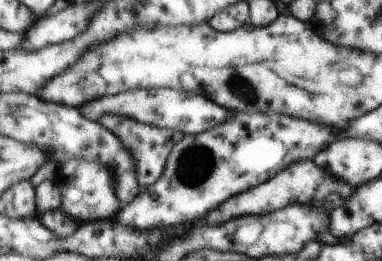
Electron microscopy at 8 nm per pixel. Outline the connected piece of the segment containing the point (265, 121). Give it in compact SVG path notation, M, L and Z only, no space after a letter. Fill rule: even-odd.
M274 112L272 115L261 113L230 113L229 118L211 130L199 134L182 135L182 139L173 146L167 157L165 172L161 178L140 192L133 202L122 205L115 219L119 224L125 224L135 230L153 230L153 228L175 228L177 224L193 224L207 216L209 210L217 208L227 198L245 192L263 184L266 180L277 176L289 164L299 160L314 160L321 150L339 141L339 126L311 124L307 120L297 120L289 116L281 116Z

